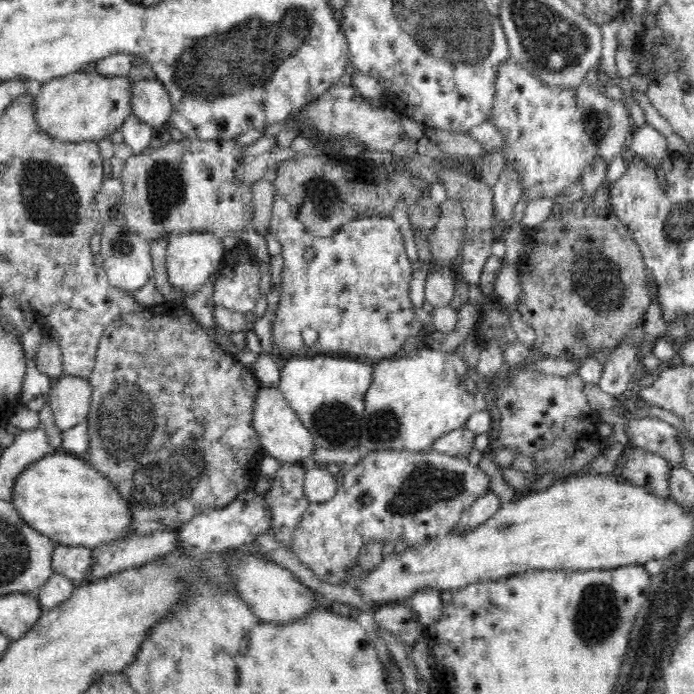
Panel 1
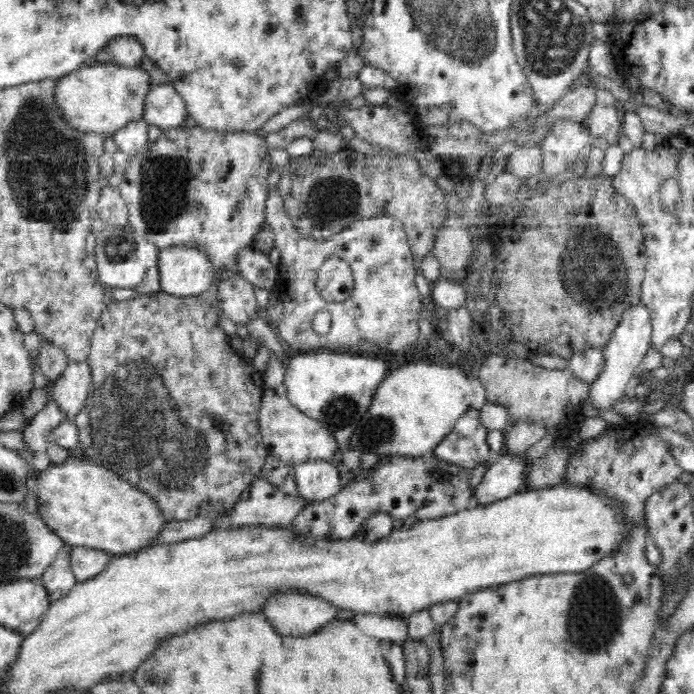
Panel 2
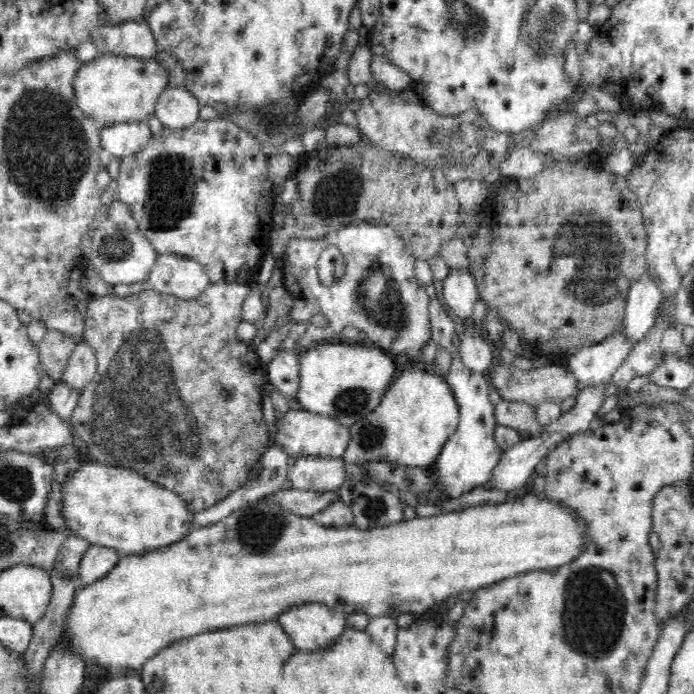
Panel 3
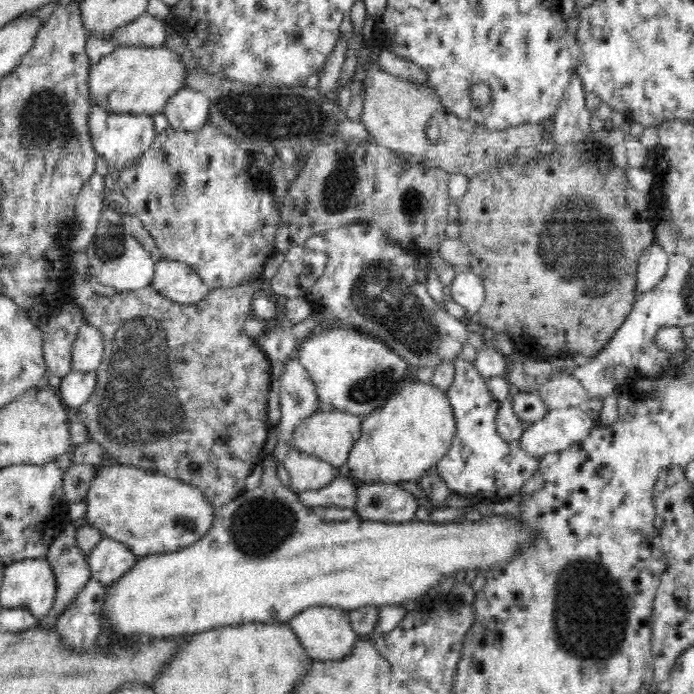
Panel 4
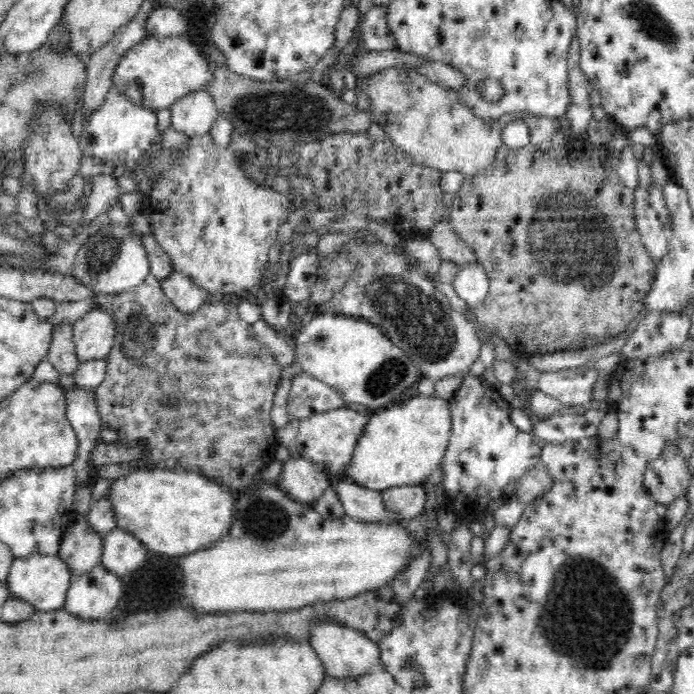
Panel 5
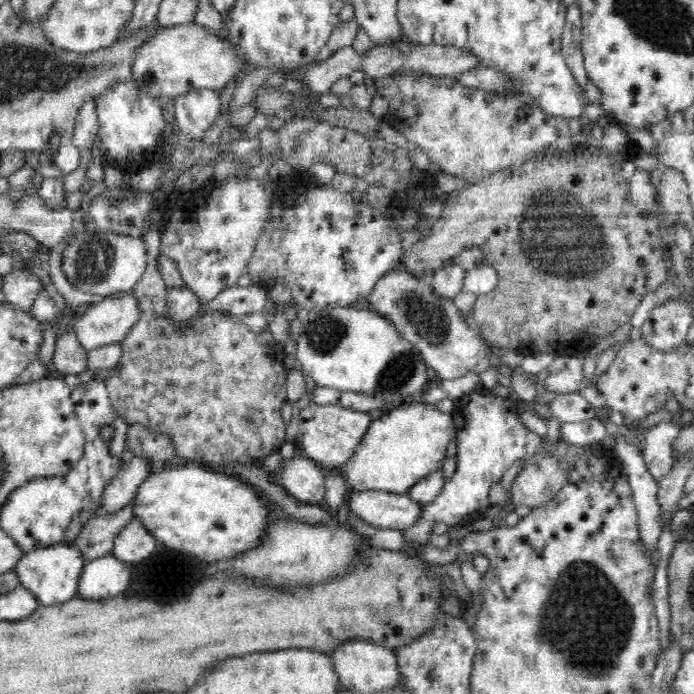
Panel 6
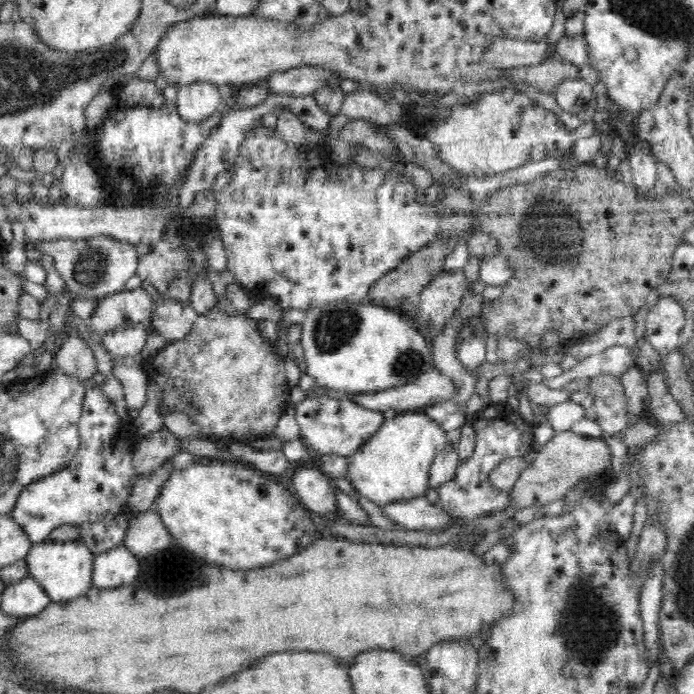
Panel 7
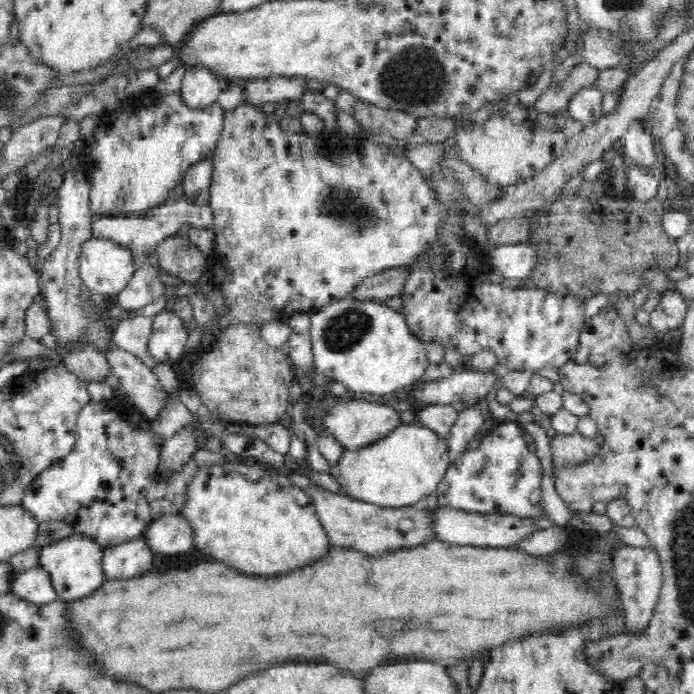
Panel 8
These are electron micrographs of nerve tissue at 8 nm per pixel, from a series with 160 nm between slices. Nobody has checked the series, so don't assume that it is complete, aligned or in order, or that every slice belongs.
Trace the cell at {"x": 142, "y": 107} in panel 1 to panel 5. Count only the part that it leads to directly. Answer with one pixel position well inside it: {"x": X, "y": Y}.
{"x": 194, "y": 114}

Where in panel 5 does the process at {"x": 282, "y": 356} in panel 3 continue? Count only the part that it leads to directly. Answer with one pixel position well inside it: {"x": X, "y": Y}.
{"x": 308, "y": 396}

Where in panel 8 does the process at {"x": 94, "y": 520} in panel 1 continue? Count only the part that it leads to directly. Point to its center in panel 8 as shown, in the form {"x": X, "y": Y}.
{"x": 262, "y": 524}

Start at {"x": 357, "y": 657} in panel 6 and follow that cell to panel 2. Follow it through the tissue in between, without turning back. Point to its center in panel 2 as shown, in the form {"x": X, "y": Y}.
{"x": 295, "y": 615}

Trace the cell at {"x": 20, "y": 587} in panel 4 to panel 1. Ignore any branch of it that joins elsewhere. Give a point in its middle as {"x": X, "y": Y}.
{"x": 14, "y": 614}

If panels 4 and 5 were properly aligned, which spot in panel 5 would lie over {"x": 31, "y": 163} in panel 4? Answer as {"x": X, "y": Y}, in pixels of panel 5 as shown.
{"x": 31, "y": 163}

